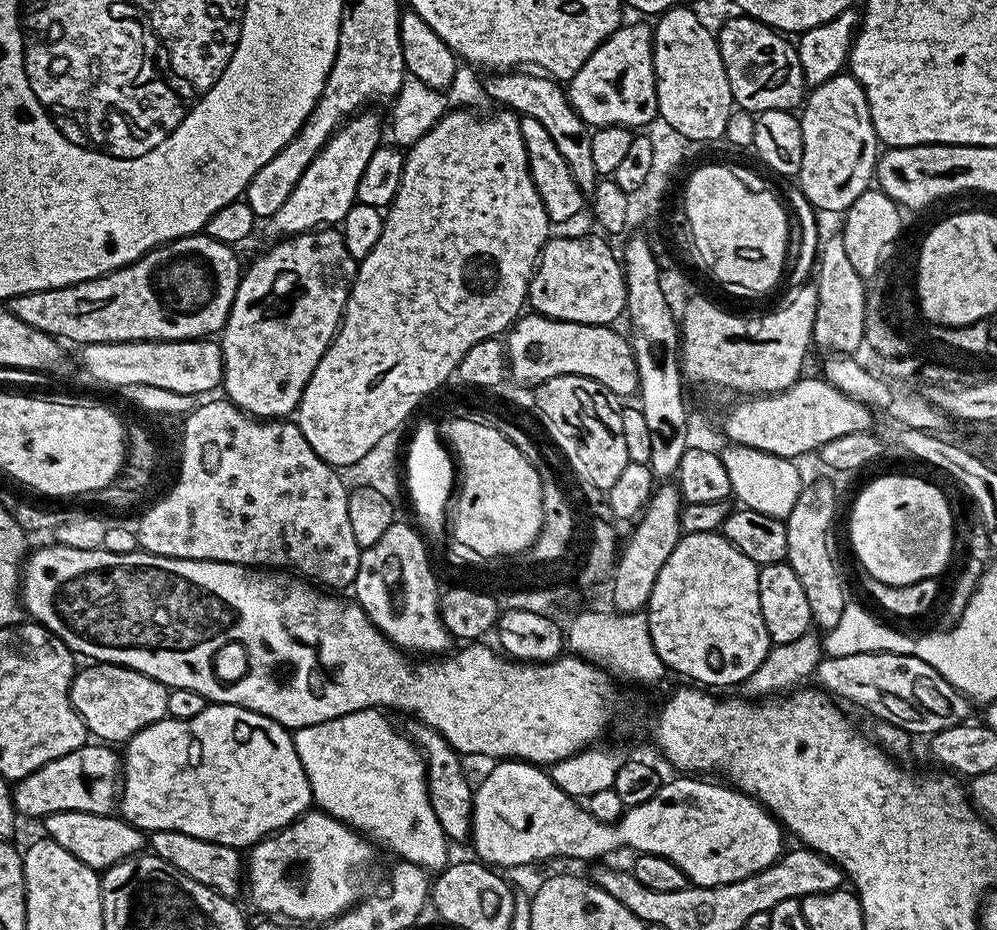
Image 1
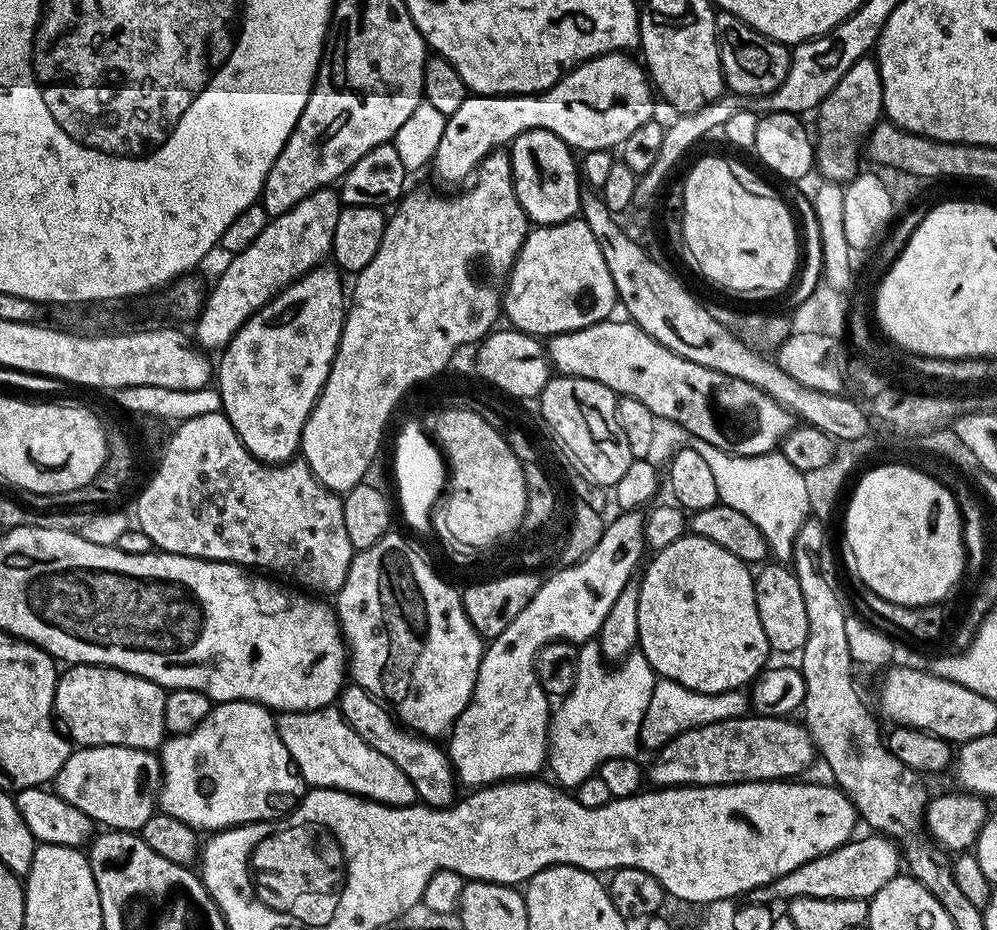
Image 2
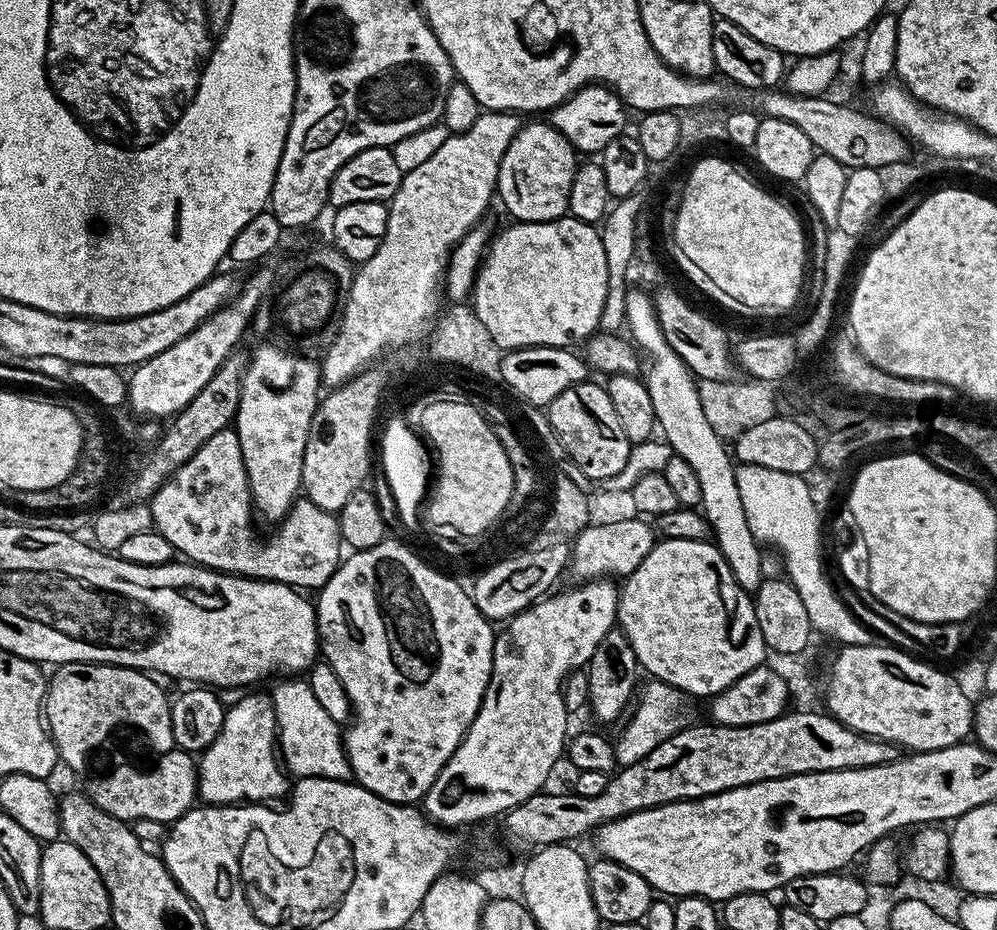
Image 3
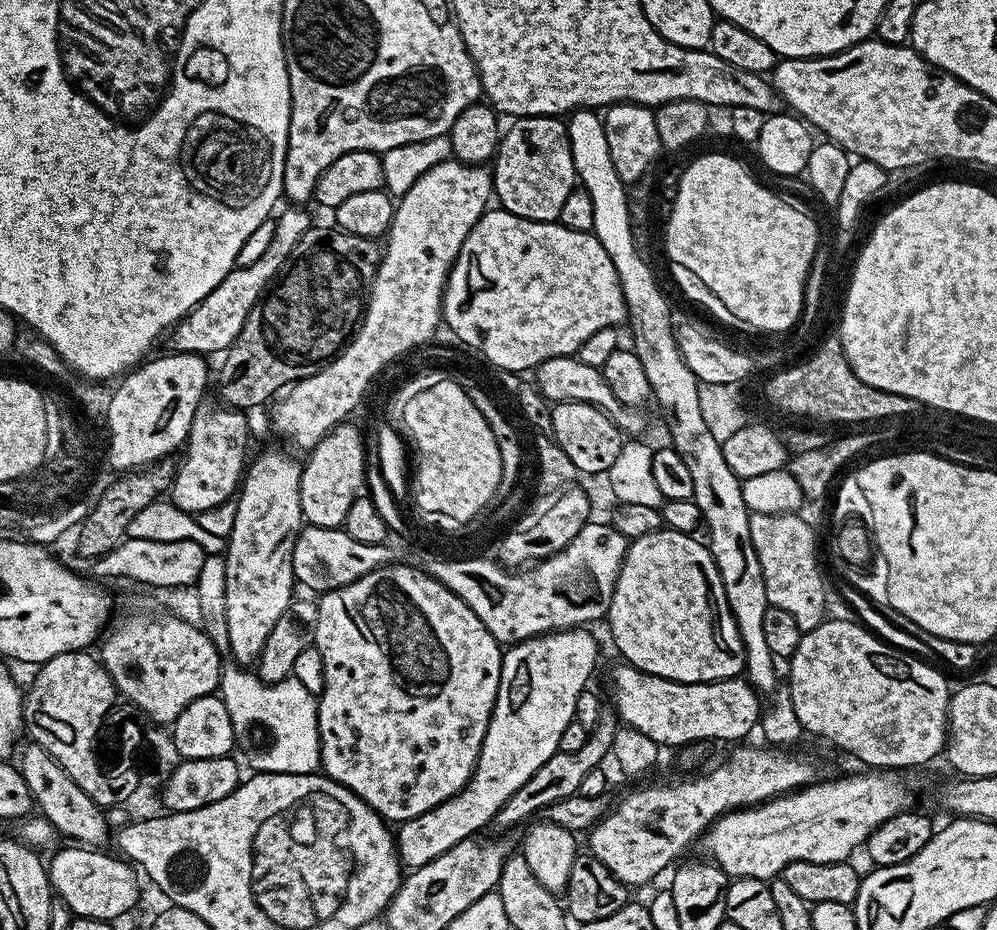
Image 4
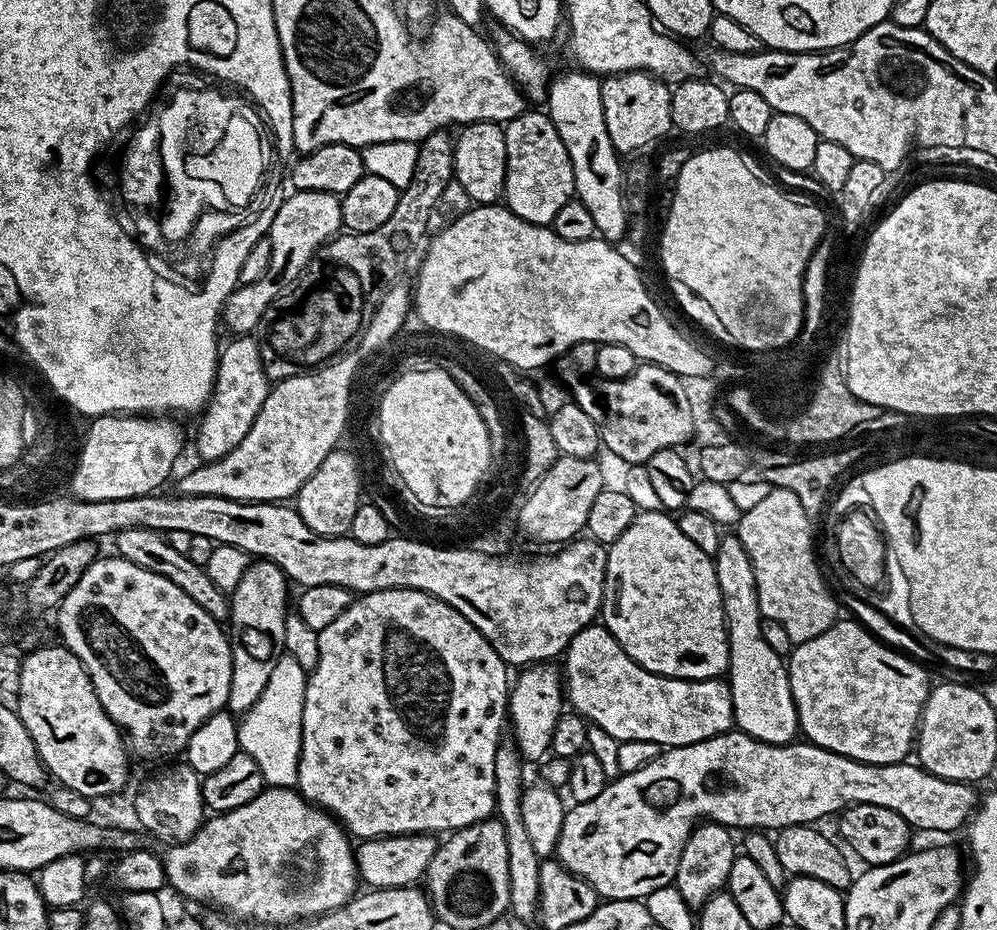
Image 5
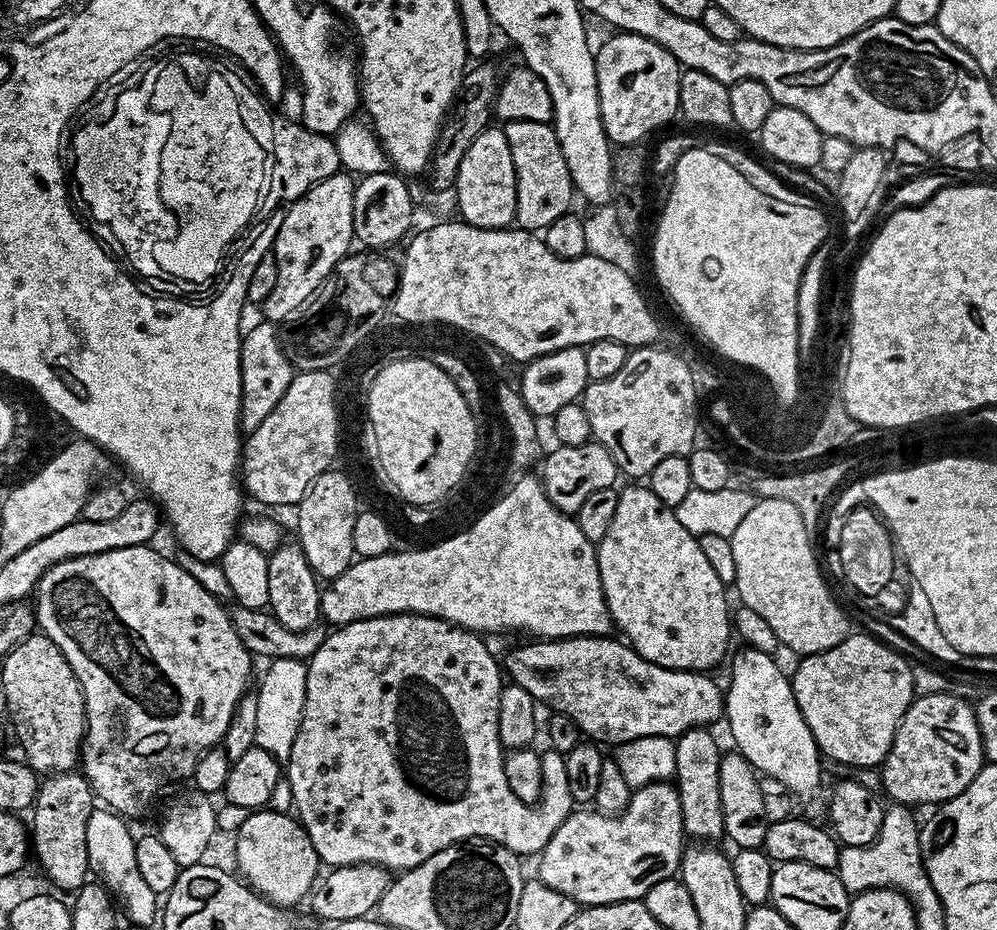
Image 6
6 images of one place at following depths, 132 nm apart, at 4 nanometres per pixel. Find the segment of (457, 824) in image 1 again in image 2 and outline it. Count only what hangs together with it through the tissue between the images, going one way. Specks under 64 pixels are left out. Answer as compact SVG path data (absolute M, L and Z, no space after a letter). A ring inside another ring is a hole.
M355 682L345 683L344 691L338 697L338 711L367 744L386 754L386 758L390 758L390 762L394 762L394 766L398 766L398 770L410 778L419 803L430 808L451 808L456 803L456 771L452 768L452 759L448 757L447 747L443 743L421 736L419 732L413 732L401 724L383 700L377 700Z

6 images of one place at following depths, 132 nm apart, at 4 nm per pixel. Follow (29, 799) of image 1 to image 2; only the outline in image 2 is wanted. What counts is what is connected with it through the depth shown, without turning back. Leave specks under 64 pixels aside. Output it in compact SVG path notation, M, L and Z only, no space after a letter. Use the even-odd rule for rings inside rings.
M117 744L102 746L77 747L62 762L62 770L58 770L54 781L54 791L70 806L78 806L82 814L86 814L97 825L117 832L139 833L146 826L149 818L158 812L160 794L160 758L155 751L147 752L141 748L127 748Z

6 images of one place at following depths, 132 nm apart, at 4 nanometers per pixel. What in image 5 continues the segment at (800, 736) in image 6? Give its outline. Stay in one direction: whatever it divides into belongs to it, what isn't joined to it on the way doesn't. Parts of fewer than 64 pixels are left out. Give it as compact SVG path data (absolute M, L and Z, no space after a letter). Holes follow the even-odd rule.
M734 534L721 535L714 557L718 590L722 594L724 622L728 625L728 670L726 683L732 691L732 714L739 731L767 744L791 744L798 736L796 703L788 681L785 657L774 654L762 638L762 619L754 566Z

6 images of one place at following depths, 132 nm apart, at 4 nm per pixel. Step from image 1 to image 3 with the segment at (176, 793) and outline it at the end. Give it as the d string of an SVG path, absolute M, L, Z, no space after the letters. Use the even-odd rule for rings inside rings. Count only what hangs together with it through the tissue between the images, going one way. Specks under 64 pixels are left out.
M260 690L249 691L252 692L249 696L242 697L233 708L231 705L225 711L218 738L199 753L196 791L205 805L263 804L289 795L290 780L278 759L276 711L272 697L267 691L256 691Z

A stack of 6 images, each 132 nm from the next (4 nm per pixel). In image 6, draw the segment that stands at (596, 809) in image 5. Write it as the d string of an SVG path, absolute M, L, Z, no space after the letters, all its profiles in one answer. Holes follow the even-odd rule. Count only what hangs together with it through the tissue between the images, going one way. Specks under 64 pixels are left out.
M668 782L647 784L646 786L635 789L635 791L631 793L629 804L619 815L605 815L599 810L573 811L572 815L566 818L566 822L562 822L562 826L558 826L558 830L554 830L554 834L550 838L550 842L546 842L543 852L539 853L538 861L540 860L540 872L538 872L538 879L542 882L546 882L546 886L550 886L562 894L566 894L571 900L575 900L577 905L580 906L617 904L623 900L643 901L644 895L650 890L650 886L658 886L658 882L673 879L673 877L679 873L680 860L684 857L685 847L686 835L683 828L682 807L679 806L679 794L677 789Z

